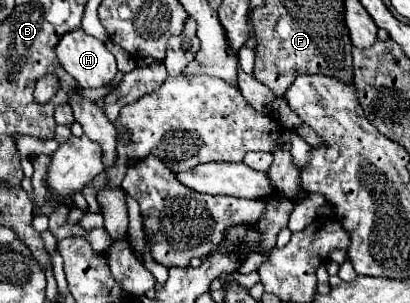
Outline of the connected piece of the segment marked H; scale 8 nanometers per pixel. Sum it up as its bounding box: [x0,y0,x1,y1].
[55,29,117,89]

